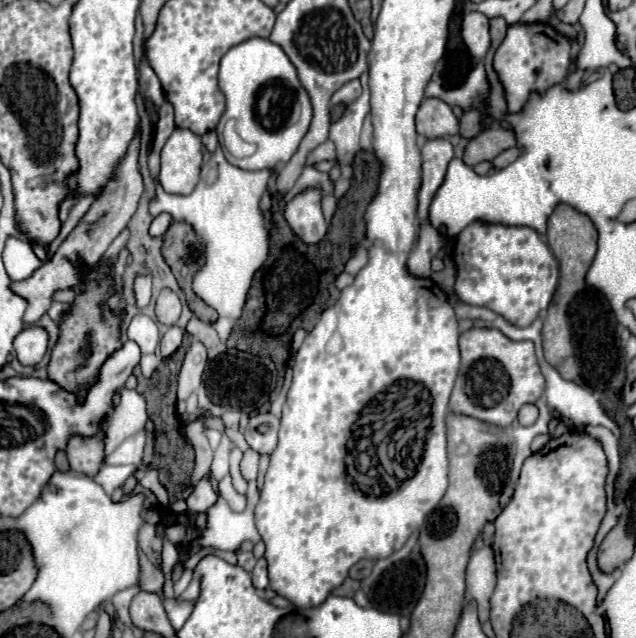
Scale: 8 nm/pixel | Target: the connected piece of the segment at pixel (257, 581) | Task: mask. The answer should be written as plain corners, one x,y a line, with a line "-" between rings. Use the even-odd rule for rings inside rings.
258,559
254,571
252,571
252,583
256,589
266,589
268,587
268,571
266,571
266,561

